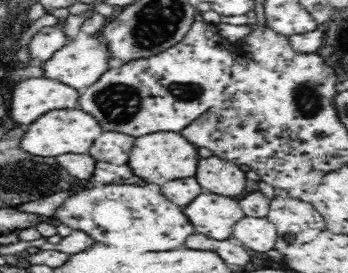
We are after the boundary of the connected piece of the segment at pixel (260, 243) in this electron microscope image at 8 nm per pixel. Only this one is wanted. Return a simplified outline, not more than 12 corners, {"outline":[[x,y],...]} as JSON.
{"outline":[[247,216],[233,236],[255,252],[269,252],[277,229],[267,217]]}

